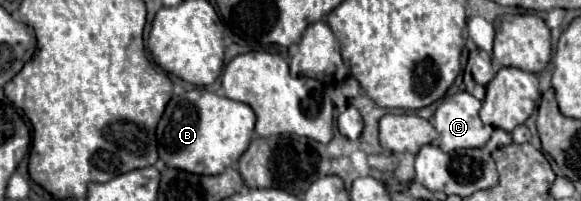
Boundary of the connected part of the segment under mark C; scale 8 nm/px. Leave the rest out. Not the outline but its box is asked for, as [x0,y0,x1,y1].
[424,92,494,152]

